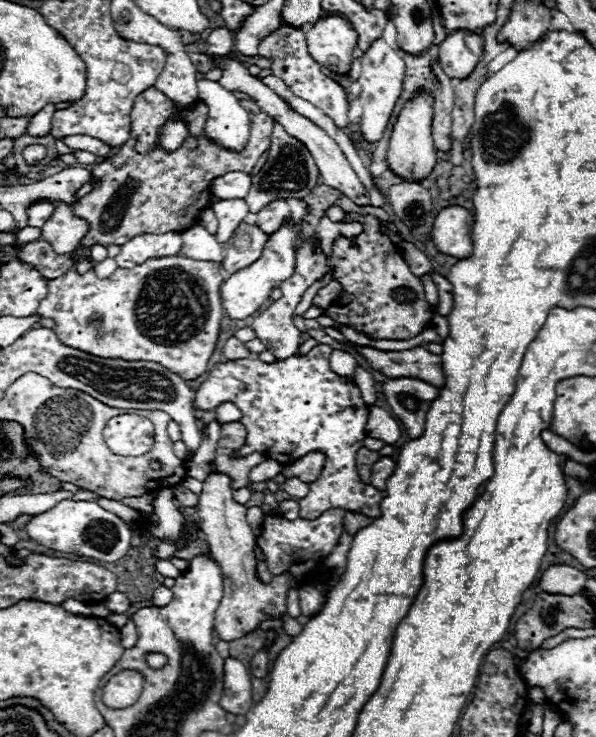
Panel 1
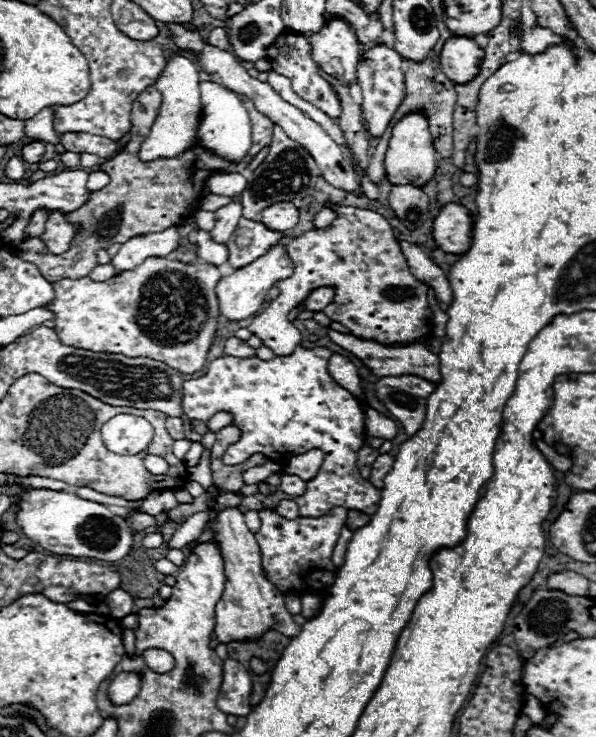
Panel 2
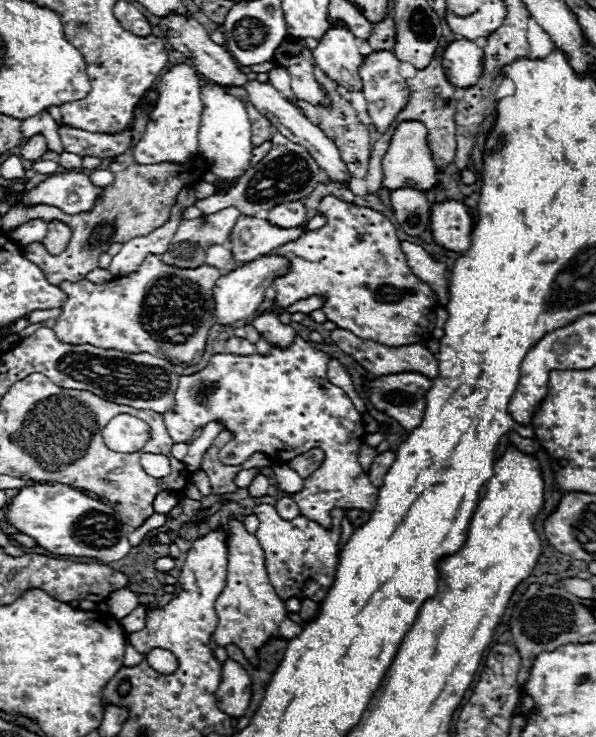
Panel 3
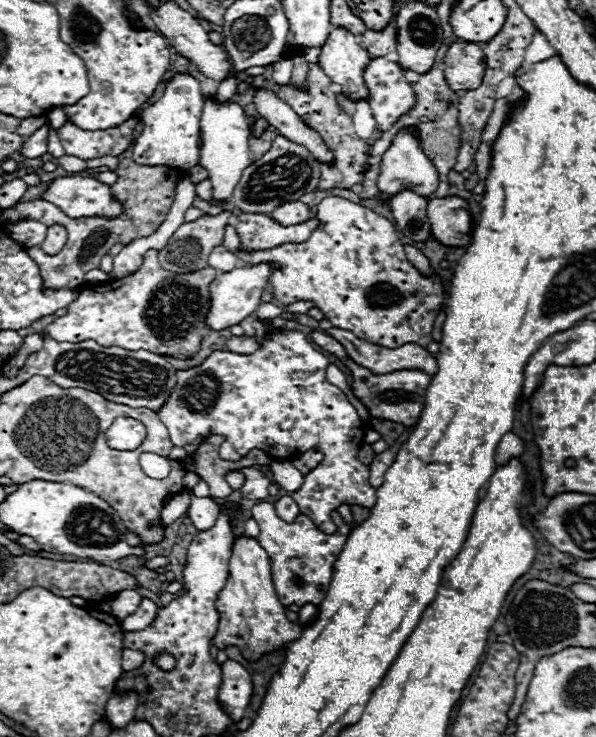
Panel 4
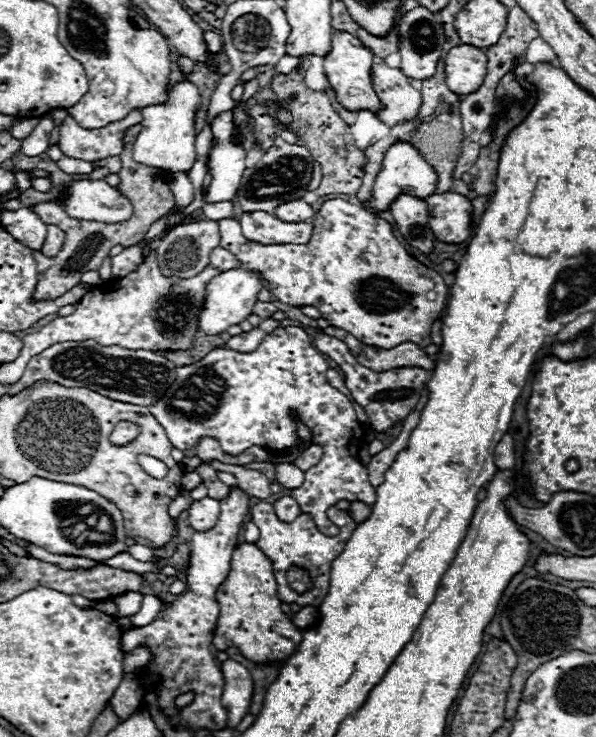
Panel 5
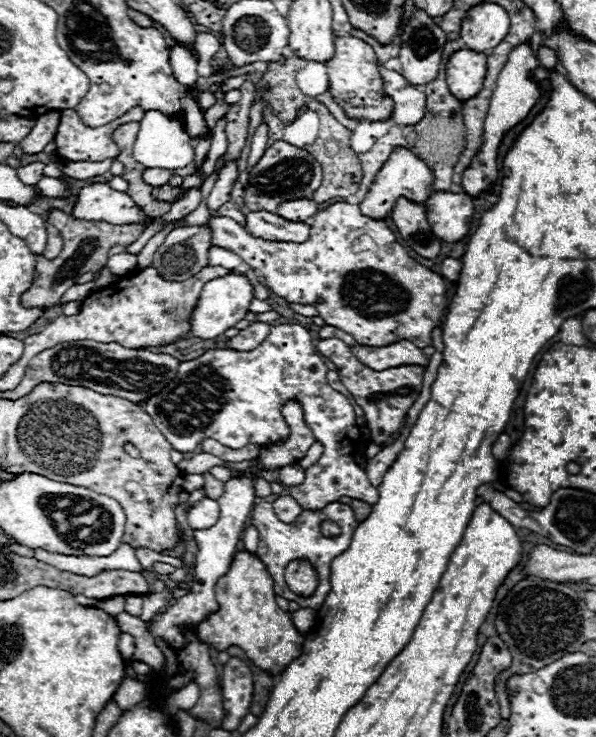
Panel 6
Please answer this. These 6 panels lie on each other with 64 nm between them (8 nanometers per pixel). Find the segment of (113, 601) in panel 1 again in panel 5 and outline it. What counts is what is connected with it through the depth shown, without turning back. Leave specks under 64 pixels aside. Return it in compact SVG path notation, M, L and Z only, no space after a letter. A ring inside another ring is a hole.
M124 592L124 594L118 594L114 598L114 602L118 604L116 616L132 616L132 614L136 614L140 610L142 594L140 592Z

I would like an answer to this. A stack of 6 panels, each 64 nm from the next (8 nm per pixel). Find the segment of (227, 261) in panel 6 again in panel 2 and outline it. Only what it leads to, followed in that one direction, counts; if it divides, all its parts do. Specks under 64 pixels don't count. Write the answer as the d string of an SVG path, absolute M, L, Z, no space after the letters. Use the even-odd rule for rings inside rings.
M197 228L188 235L188 240L196 246L196 254L202 262L220 266L228 260L228 248L224 244L214 242L207 231Z

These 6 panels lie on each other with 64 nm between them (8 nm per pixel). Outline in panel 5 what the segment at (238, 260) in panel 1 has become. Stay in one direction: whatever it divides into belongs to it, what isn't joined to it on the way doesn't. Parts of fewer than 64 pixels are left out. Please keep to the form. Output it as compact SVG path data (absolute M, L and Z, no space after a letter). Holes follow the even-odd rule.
M244 212L238 218L238 222L240 222L240 228L242 228L242 234L250 242L258 242L258 244L306 244L310 240L310 234L312 234L312 228L314 228L312 222L304 222L304 226L300 226L298 222L288 224L288 222L282 222L268 212Z

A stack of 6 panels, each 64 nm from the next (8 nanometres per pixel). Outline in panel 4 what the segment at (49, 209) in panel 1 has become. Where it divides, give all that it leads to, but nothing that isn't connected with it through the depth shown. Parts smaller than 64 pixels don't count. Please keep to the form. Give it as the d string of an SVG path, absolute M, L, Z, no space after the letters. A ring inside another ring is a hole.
M24 220L18 224L8 224L4 230L12 240L18 240L22 246L38 246L46 238L48 226L38 220Z

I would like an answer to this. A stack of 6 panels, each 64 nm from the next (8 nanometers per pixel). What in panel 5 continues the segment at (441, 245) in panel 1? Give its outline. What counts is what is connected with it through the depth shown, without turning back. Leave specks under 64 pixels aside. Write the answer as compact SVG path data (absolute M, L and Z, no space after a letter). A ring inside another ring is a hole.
M456 192L432 194L426 198L430 212L430 228L436 240L446 244L462 244L470 238L472 204L466 196Z

